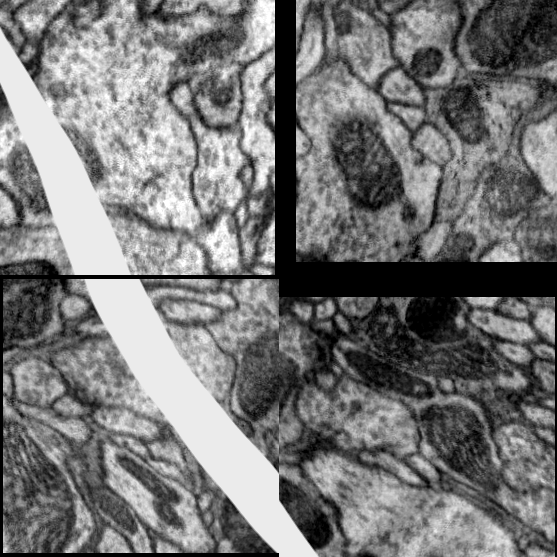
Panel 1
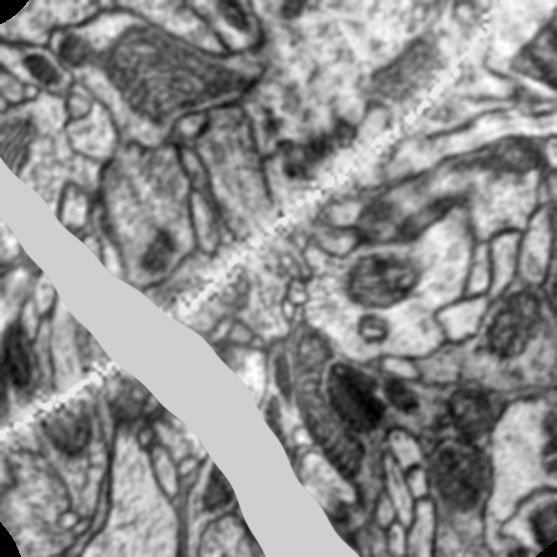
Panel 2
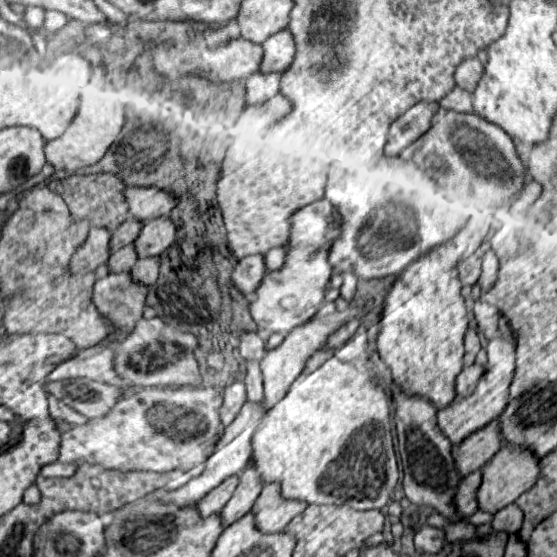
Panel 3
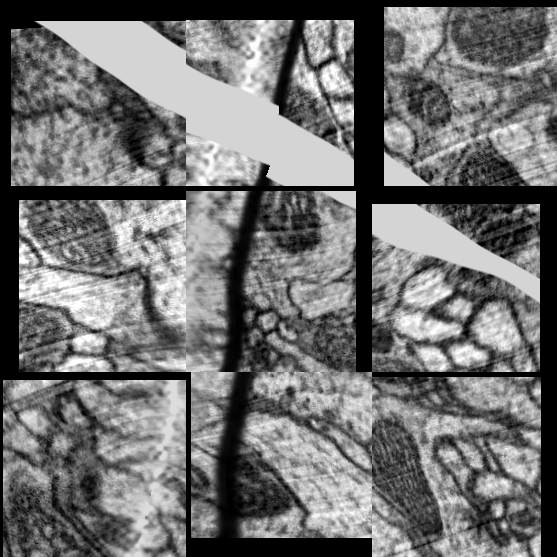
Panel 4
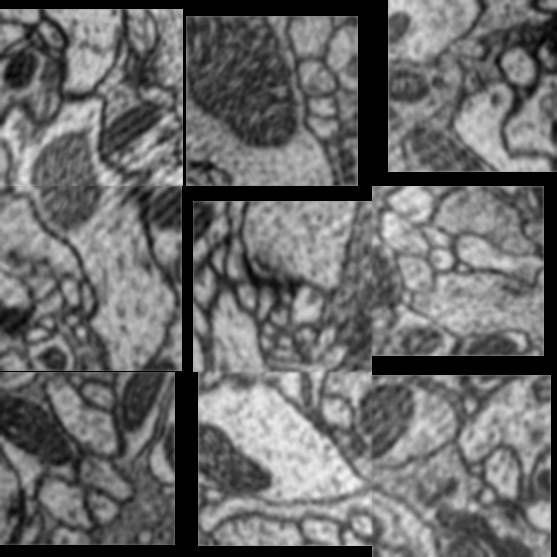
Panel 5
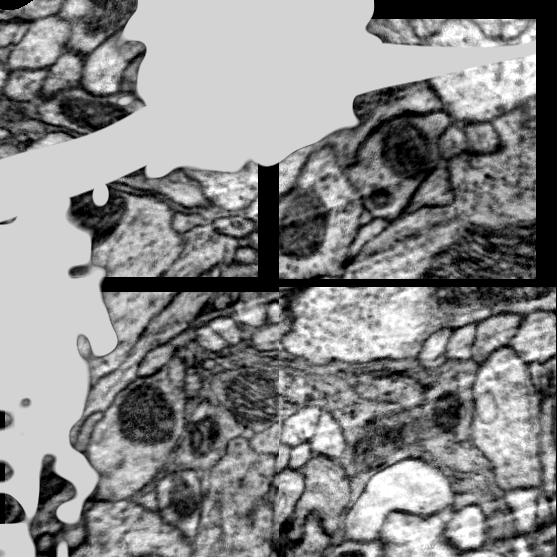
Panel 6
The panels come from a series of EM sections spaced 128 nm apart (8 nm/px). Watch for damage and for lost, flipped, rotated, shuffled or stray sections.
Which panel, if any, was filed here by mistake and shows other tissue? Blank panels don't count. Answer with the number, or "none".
none

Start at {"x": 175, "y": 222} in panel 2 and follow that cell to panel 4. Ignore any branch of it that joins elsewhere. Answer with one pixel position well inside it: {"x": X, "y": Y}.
{"x": 214, "y": 379}

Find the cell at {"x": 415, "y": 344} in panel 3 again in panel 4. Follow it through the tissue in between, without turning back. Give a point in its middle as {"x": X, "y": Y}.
{"x": 135, "y": 222}

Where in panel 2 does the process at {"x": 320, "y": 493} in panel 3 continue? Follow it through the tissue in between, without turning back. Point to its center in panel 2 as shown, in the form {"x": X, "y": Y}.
{"x": 133, "y": 551}

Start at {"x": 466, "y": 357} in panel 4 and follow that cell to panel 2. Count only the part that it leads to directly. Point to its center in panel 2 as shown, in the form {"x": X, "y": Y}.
{"x": 397, "y": 547}

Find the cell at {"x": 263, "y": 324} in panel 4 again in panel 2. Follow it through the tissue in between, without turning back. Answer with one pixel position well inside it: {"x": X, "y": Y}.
{"x": 296, "y": 295}

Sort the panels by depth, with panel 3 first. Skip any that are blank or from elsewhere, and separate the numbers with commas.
3, 6, 5, 4, 1, 2

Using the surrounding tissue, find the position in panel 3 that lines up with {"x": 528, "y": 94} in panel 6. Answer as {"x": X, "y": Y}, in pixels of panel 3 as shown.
{"x": 503, "y": 14}

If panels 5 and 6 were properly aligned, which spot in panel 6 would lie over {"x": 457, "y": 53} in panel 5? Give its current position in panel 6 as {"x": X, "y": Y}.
{"x": 472, "y": 476}

